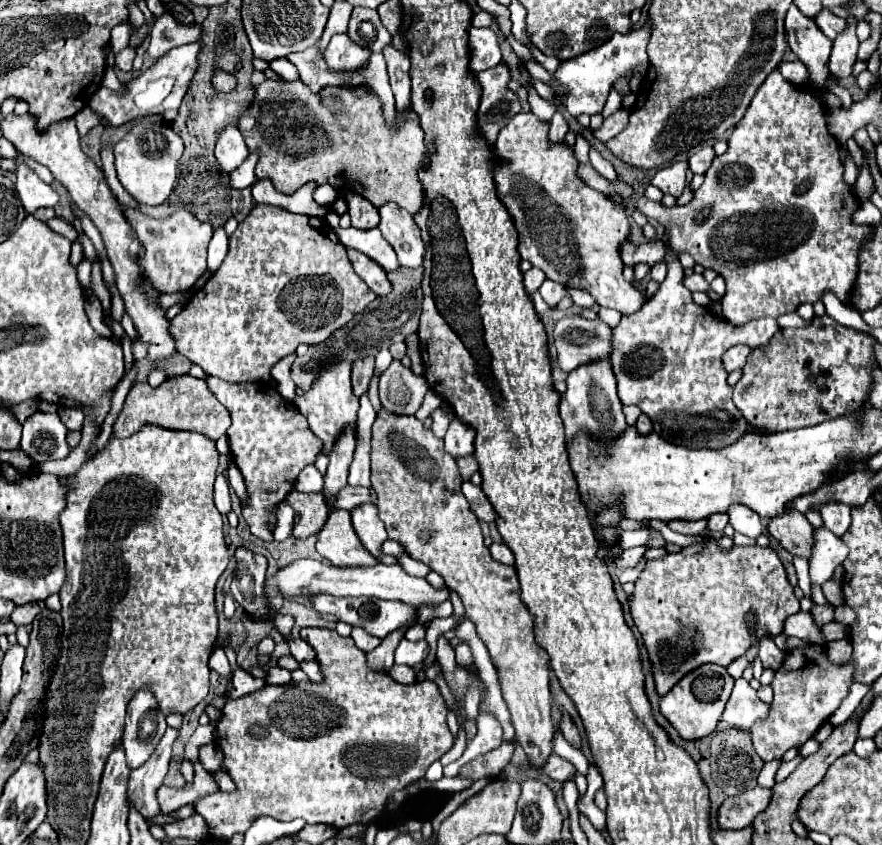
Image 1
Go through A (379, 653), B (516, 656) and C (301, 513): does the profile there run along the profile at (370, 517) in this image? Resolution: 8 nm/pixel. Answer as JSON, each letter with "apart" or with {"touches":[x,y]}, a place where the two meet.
{"A":"apart","B":{"touches":[382,521]},"C":"apart"}

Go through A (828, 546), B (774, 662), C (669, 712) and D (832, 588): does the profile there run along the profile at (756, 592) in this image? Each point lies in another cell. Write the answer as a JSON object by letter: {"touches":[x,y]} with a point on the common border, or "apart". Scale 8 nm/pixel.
{"A":"apart","B":{"touches":[764,636]},"C":{"touches":[690,672]},"D":"apart"}

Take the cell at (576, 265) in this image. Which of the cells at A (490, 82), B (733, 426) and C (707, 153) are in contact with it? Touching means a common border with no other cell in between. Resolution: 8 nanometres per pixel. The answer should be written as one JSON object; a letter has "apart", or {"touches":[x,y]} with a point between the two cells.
{"A":{"touches":[504,126]},"B":{"touches":[636,310]},"C":"apart"}

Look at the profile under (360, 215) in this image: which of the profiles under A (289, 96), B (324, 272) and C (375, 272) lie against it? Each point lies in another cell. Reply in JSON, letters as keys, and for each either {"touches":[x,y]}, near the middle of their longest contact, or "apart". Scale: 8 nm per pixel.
{"A":{"touches":[362,196]},"B":"apart","C":"apart"}

